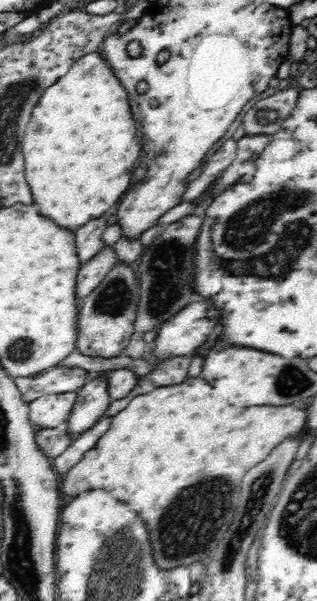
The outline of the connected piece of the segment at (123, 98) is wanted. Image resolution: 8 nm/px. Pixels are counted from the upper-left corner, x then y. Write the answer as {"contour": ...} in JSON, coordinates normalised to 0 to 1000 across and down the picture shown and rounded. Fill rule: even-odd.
{"contour":[[[306,85],[240,97],[211,120],[139,150],[98,188],[66,241],[82,261],[79,293],[126,358],[139,354],[221,383],[328,358],[360,338],[375,338],[379,328],[397,321],[391,314],[410,311],[416,285],[448,251],[448,235],[416,198],[404,150]]]}

